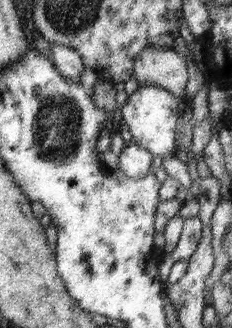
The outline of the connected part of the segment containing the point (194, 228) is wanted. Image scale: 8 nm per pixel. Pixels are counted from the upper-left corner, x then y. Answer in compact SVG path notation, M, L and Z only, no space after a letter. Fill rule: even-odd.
M186 218L183 223L182 234L180 240L176 245L176 248L171 253L164 253L161 273L159 278L162 282L167 281L171 266L174 262L180 262L183 260L190 260L190 256L197 248L202 235L202 222L197 218Z

